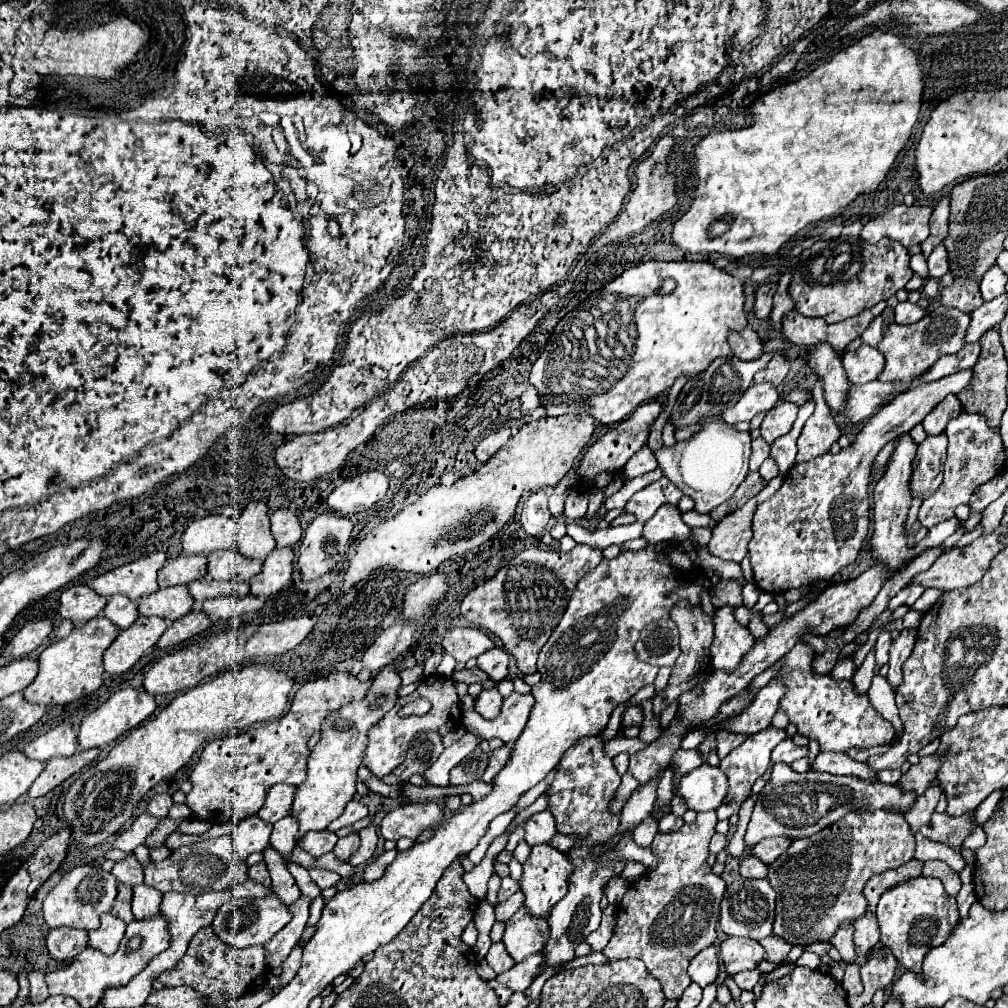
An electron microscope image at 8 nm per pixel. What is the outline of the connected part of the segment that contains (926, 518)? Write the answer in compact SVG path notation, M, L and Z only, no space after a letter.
M962 411L948 423L946 435L948 435L948 457L944 463L944 481L930 499L922 501L918 513L918 521L928 529L940 521L954 517L954 509L962 503L968 503L970 497L978 491L978 487L996 477L1006 465L1004 455L1006 449L1000 437L1000 429L992 429L984 415Z

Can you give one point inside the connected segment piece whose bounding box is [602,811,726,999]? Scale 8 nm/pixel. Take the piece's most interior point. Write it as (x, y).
(666, 917)

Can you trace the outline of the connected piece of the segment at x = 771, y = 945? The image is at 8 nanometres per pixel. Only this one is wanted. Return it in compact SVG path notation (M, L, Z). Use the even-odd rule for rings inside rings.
M774 935L768 937L768 939L762 939L760 945L766 949L766 959L768 959L770 963L780 963L780 961L784 961L784 959L788 957L790 949L792 949L790 943L786 943L786 941L782 941L780 937L774 937Z

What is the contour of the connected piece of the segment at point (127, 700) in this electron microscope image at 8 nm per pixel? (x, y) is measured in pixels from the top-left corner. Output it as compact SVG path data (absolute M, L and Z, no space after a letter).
M122 689L122 691L114 693L102 707L98 707L94 713L84 717L80 731L78 731L80 749L92 749L92 747L102 749L102 747L106 747L108 743L116 741L120 735L124 735L126 731L134 729L144 719L148 719L154 713L154 709L156 709L156 701L144 689Z

